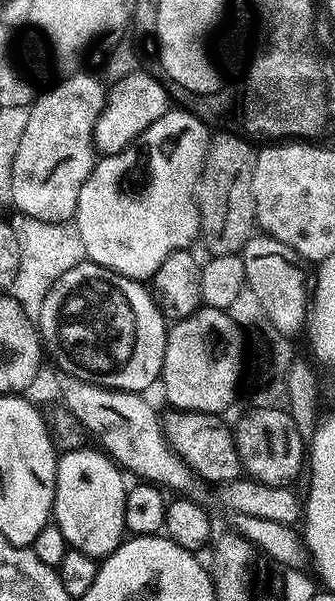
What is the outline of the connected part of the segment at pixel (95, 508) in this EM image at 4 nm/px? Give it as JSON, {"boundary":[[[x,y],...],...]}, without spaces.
{"boundary":[[[100,448],[73,449],[57,458],[57,486],[53,500],[52,520],[63,531],[66,546],[87,555],[104,559],[121,546],[126,536],[126,478],[112,457]]]}

